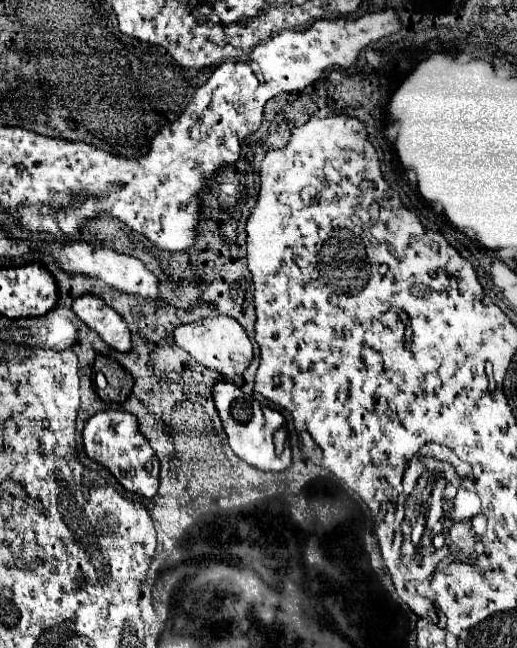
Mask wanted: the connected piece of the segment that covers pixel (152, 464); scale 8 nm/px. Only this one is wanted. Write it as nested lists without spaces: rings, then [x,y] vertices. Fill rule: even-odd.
[[[124,410],[98,412],[86,422],[82,436],[84,436],[86,454],[96,462],[104,464],[128,492],[136,492],[144,498],[156,496],[160,488],[160,478],[158,478],[160,462],[152,446],[148,446],[148,440],[142,438],[134,414],[128,414]]]

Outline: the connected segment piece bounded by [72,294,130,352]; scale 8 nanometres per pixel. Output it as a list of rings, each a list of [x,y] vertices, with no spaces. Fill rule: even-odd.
[[[84,294],[74,300],[72,310],[78,314],[78,318],[86,326],[96,330],[108,346],[112,346],[120,352],[130,350],[128,324],[124,322],[124,318],[120,318],[120,314],[116,314],[116,310],[106,306],[102,302],[102,298],[96,298],[92,294]]]

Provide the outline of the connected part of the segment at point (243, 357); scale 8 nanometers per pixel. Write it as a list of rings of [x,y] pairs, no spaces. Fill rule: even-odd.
[[[214,316],[214,318],[202,318],[198,322],[190,324],[180,324],[174,330],[174,342],[192,354],[200,364],[216,370],[218,374],[224,374],[224,378],[232,380],[236,374],[242,374],[250,362],[252,362],[252,342],[246,334],[246,330],[236,322],[232,316]]]

